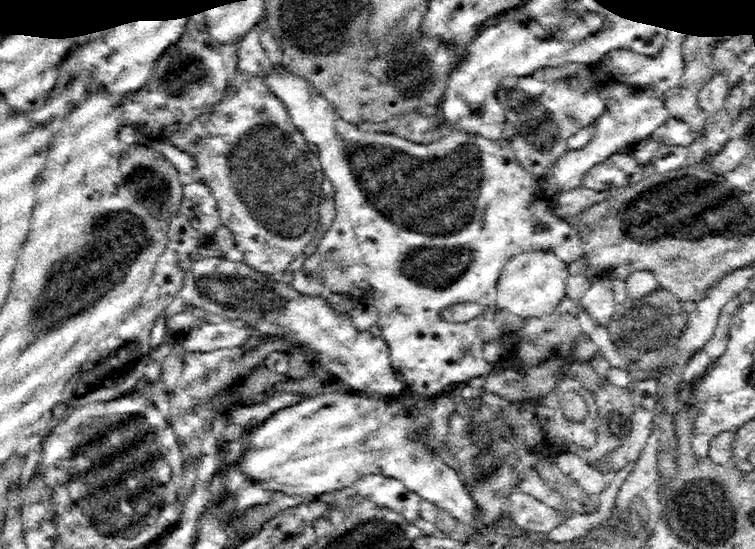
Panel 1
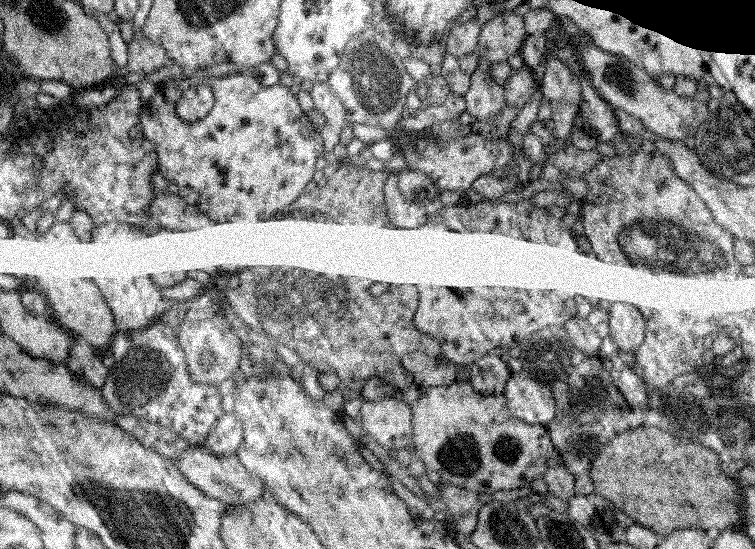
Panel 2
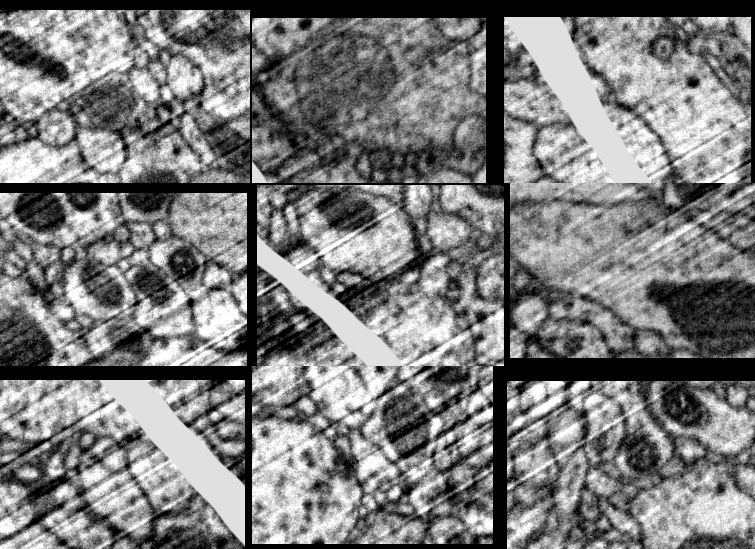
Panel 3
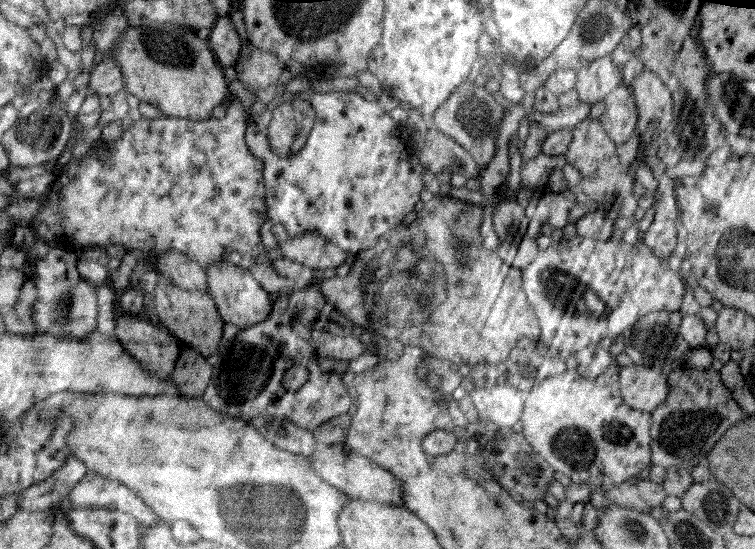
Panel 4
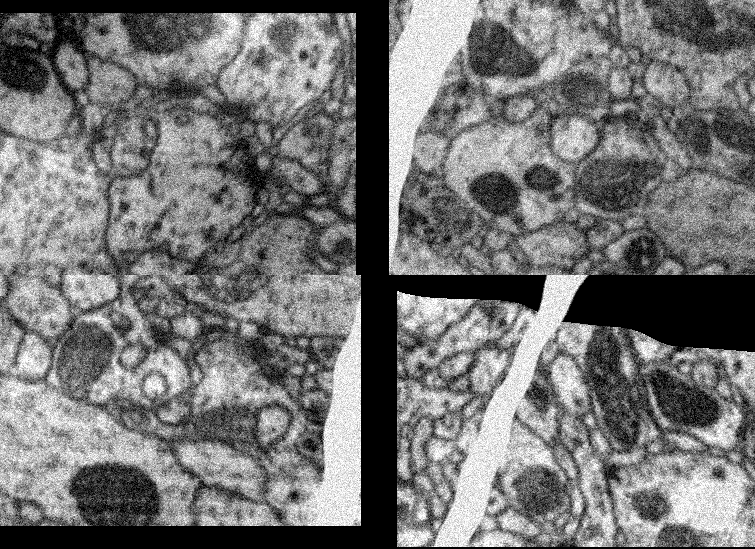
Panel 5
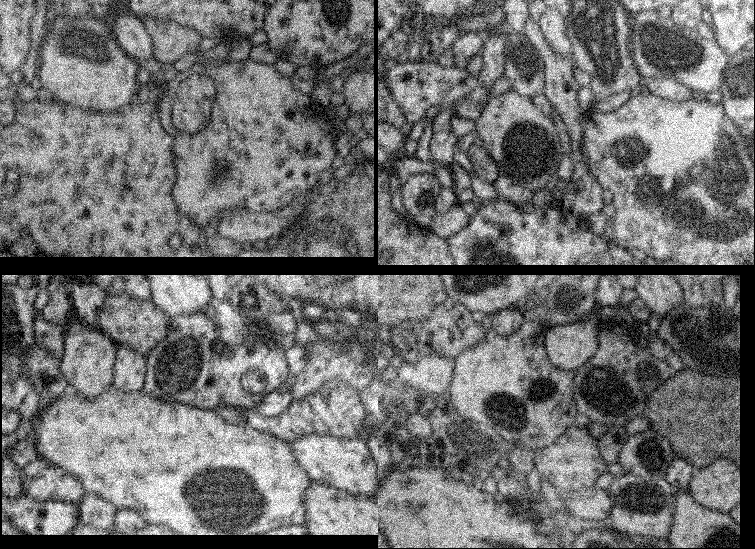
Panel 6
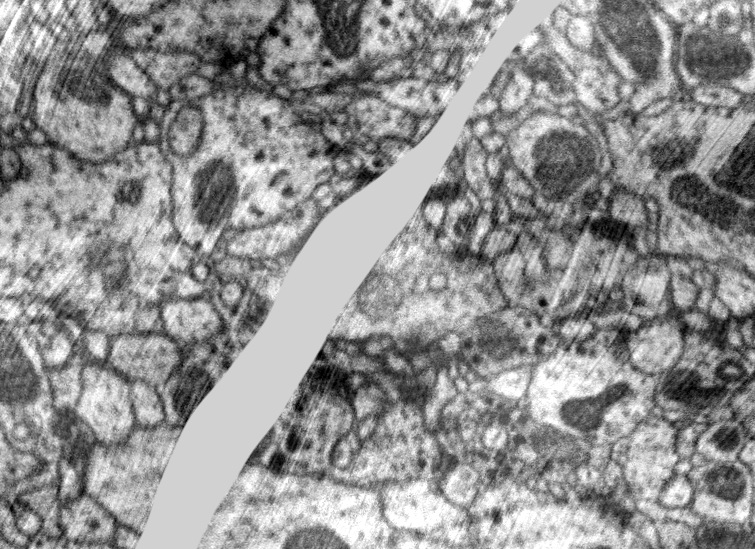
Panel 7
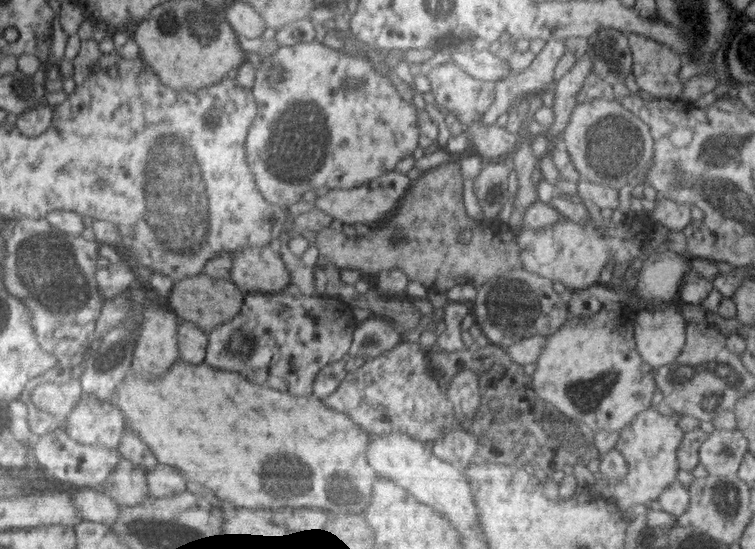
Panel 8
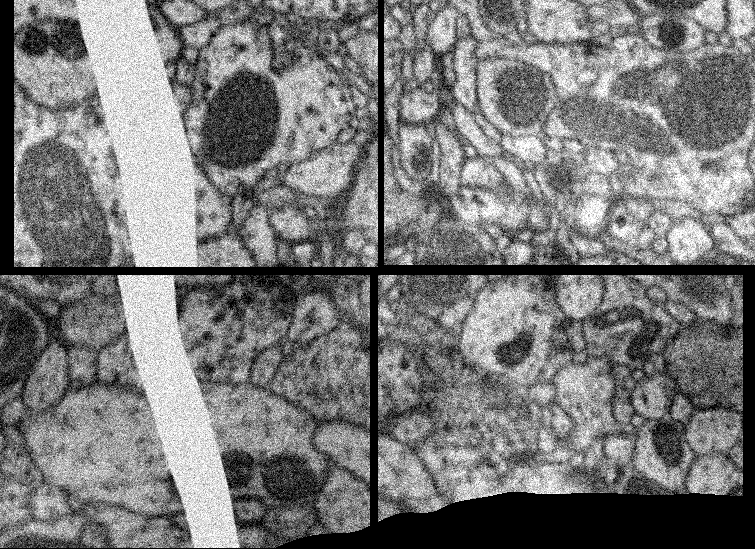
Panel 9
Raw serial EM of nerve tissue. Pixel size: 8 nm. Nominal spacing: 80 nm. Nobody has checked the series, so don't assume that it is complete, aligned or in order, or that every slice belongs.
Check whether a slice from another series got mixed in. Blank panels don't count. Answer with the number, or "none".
1

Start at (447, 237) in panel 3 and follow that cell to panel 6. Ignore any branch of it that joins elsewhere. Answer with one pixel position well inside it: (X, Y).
(172, 43)

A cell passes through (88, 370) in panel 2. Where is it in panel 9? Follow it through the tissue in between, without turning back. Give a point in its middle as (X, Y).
(83, 361)

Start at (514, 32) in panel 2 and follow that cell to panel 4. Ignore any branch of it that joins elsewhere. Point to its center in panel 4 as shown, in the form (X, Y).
(594, 81)

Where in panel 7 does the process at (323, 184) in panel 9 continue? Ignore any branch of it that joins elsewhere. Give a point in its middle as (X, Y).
(260, 243)

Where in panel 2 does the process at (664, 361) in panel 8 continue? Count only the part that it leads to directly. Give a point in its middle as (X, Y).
(531, 402)

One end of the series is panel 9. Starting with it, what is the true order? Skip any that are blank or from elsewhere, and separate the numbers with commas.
9, 8, 7, 6, 5, 4, 3, 2

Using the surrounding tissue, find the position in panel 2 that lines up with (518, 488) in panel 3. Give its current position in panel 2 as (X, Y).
(472, 129)

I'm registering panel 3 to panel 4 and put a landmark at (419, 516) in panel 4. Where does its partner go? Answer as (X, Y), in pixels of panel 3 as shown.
(645, 124)

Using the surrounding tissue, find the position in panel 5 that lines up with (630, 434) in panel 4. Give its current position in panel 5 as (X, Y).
(552, 180)

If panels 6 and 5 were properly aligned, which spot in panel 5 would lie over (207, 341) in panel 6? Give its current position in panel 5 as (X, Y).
(114, 342)

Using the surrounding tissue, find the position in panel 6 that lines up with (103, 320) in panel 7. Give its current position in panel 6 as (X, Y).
(102, 290)

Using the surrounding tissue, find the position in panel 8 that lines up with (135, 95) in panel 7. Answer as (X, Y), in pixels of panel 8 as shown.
(236, 32)

